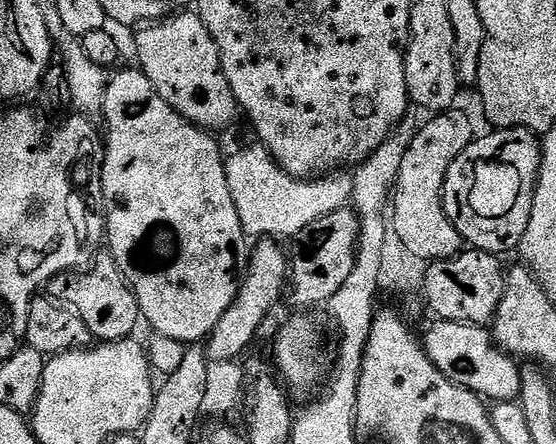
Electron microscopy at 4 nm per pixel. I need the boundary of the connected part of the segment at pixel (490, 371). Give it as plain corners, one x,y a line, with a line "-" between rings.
436,318
433,321
423,332
423,344
427,355
440,369
450,374
456,383
492,402
518,400
522,368
516,358
495,341
494,334
486,326
454,319

